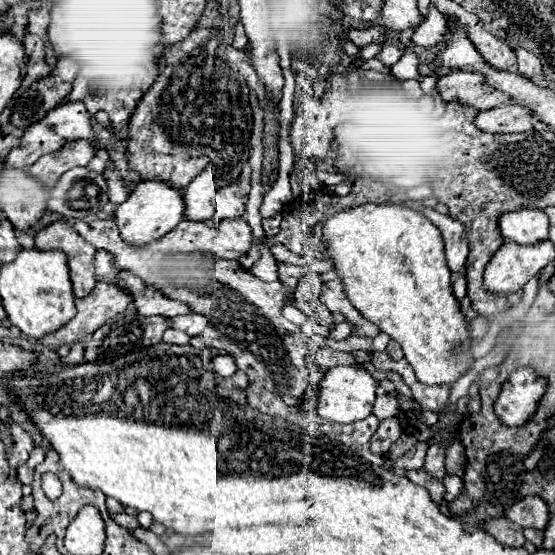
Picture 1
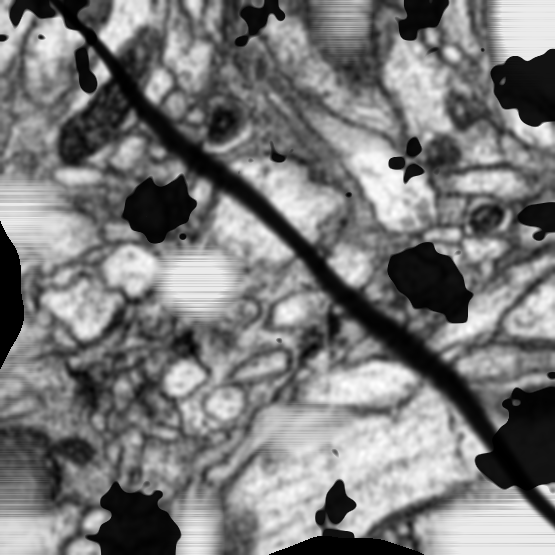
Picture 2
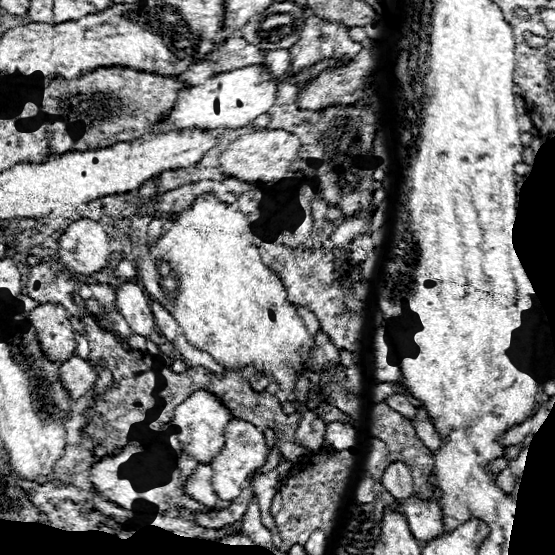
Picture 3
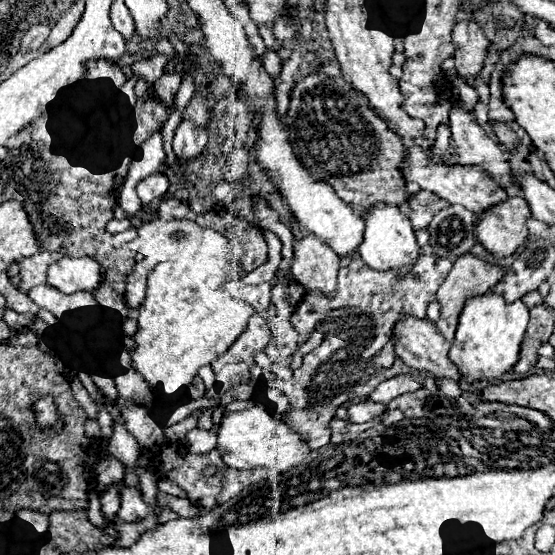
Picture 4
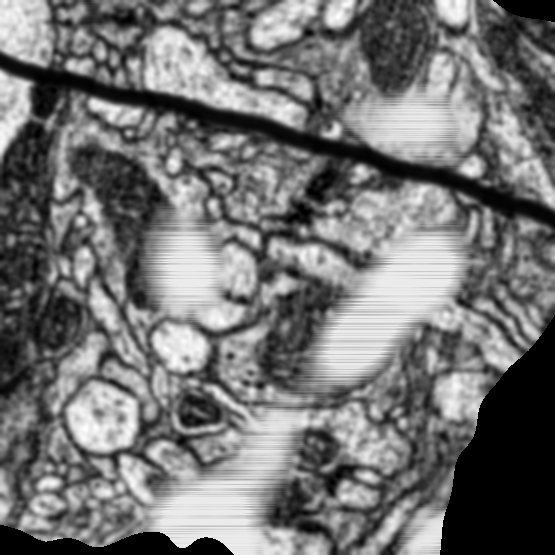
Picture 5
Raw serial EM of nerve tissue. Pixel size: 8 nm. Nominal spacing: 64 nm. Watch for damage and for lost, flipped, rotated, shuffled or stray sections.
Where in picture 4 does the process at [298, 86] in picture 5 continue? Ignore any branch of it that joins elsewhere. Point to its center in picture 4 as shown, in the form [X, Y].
[137, 283]

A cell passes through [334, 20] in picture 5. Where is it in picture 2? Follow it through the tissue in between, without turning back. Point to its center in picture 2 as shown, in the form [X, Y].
[136, 268]

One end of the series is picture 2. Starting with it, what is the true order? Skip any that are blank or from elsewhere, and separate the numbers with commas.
2, 3, 4, 1, 5

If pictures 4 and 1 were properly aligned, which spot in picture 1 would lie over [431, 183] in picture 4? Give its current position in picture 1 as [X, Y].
[110, 149]

